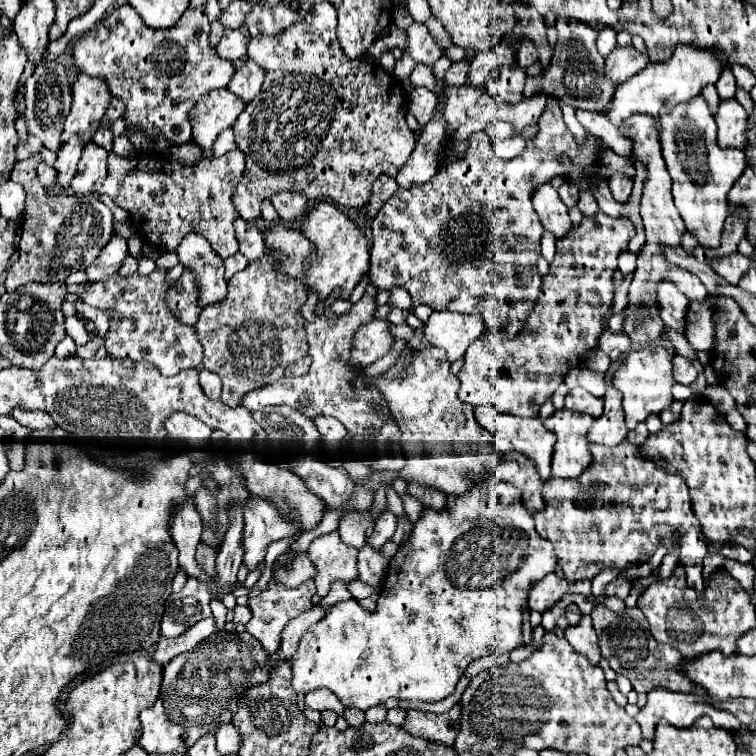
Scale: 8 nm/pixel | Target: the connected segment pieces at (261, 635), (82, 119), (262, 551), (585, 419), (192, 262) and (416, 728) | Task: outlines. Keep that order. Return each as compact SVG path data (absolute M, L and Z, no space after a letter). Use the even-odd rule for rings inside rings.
M308 579L304 581L302 585L294 587L294 589L288 589L288 587L282 587L278 585L276 581L270 581L268 583L268 589L258 593L256 597L252 597L248 601L248 607L252 609L252 619L248 621L246 625L246 631L250 635L254 635L256 639L260 639L262 647L268 651L268 653L274 653L278 647L280 647L280 635L286 627L286 623L290 619L294 619L296 615L304 613L304 611L310 611L312 609L312 595L316 593L316 587L314 587L314 581Z
M78 75L72 85L72 109L64 121L62 143L66 143L74 133L80 133L82 143L88 143L96 127L100 125L108 105L110 105L110 95L104 79Z
M250 497L244 507L244 563L248 571L254 571L266 555L266 547L282 537L300 535L302 527L298 519L286 519L276 505L260 497Z
M560 409L544 421L548 431L554 431L558 441L552 457L552 477L574 479L590 463L592 453L588 449L588 427L594 423L592 415Z
M186 235L176 249L180 263L194 271L198 287L200 287L200 305L208 305L226 297L226 277L224 263L220 255L212 251L208 239L202 235Z
M454 705L448 713L428 713L410 709L402 727L410 731L414 737L422 737L426 741L454 745L454 739L460 729L460 705Z

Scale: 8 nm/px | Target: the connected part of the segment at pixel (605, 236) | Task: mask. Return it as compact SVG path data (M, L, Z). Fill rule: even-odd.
M598 211L598 213L592 215L592 217L584 217L582 223L580 223L578 227L572 229L572 235L568 235L568 239L558 239L558 241L556 241L556 255L554 255L554 261L550 263L548 275L542 277L540 295L538 295L538 299L536 299L536 303L534 303L534 311L532 311L530 317L526 319L524 329L522 329L514 339L500 341L500 343L486 343L486 335L482 333L482 335L466 349L466 355L464 355L466 361L464 361L462 371L458 373L458 379L460 379L458 397L460 397L460 401L470 403L470 405L494 405L496 411L514 413L514 415L520 415L520 417L534 417L534 415L538 415L540 405L542 405L546 399L550 399L550 395L552 395L552 393L556 391L556 387L562 383L564 375L566 375L572 367L578 367L578 365L582 363L584 355L596 347L596 341L598 341L598 337L600 337L600 333L602 333L602 329L604 329L604 327L602 327L602 317L604 317L604 313L608 311L608 307L612 305L612 297L614 297L612 275L614 275L614 271L616 271L616 259L618 259L618 255L620 255L624 249L628 249L628 241L630 241L632 237L634 237L634 225L632 225L630 219L626 219L626 217L610 217L610 215L604 215L602 211Z

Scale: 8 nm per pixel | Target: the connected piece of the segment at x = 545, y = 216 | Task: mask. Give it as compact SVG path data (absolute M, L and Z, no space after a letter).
M542 183L532 193L532 205L544 225L554 237L564 237L570 231L570 217L568 207L562 203L558 191L550 183Z

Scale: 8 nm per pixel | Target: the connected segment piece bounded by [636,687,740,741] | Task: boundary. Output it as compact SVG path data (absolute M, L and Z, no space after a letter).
M654 689L648 693L648 703L640 709L636 721L642 729L644 739L654 739L654 729L660 719L668 721L674 727L690 727L698 717L708 715L716 727L724 727L728 731L738 731L740 721L736 723L736 715L724 709L716 709L710 703L694 701L694 697L684 693L672 693L668 689Z

